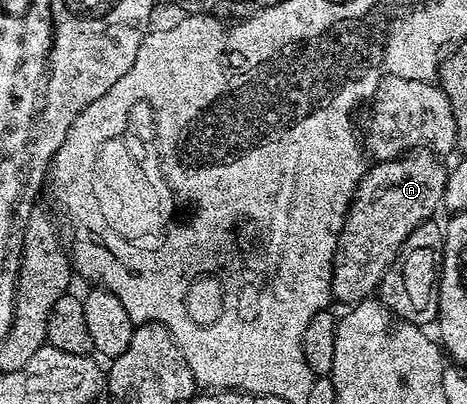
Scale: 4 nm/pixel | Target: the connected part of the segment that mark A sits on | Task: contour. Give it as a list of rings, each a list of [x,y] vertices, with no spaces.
[[[418,148],[402,154],[400,158],[386,162],[374,161],[366,169],[353,203],[349,205],[341,235],[337,238],[337,251],[333,257],[333,298],[336,301],[352,304],[370,297],[380,287],[381,277],[397,258],[407,236],[411,236],[411,232],[415,232],[419,224],[430,221],[437,209],[442,209],[447,166],[441,162],[444,161],[438,155],[428,149]]]

